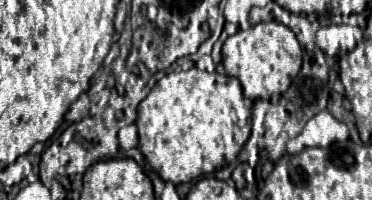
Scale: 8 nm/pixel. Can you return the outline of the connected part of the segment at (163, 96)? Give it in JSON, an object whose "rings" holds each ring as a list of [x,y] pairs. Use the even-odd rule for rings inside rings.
{"rings":[[[191,68],[187,72],[169,72],[153,86],[137,108],[135,126],[139,130],[139,150],[149,166],[161,180],[183,184],[211,174],[237,158],[251,132],[251,110],[245,106],[245,96],[237,78]]]}

